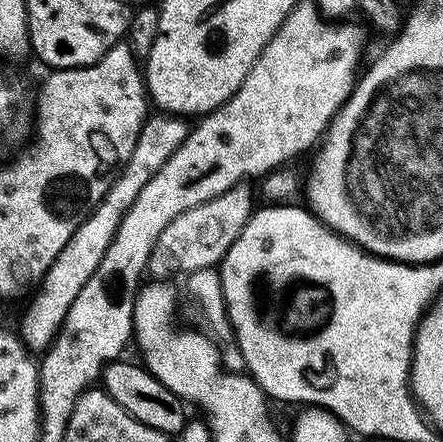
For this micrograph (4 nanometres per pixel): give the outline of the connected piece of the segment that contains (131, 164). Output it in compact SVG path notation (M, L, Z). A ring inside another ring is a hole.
M153 115L145 122L131 159L117 174L117 180L113 182L107 195L94 207L93 212L82 220L75 235L71 235L67 247L59 251L55 263L51 263L51 267L36 286L37 295L22 315L21 329L19 328L19 336L26 349L44 351L53 344L71 303L75 303L75 295L83 291L91 275L95 275L99 263L103 263L103 255L107 255L107 247L111 247L121 216L128 211L131 203L135 203L139 191L157 174L159 167L163 167L163 163L167 163L167 159L171 159L173 152L185 142L189 130L190 126L176 115Z

